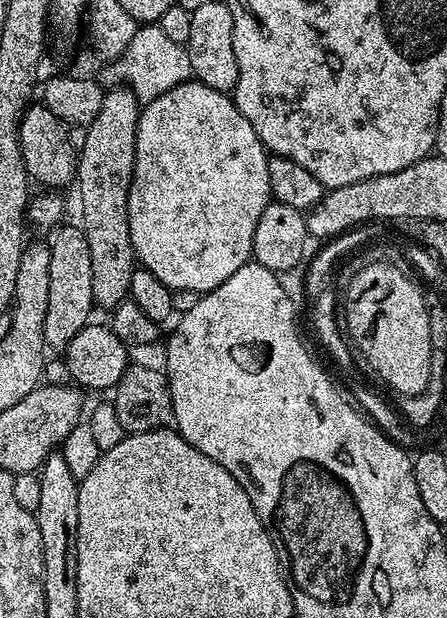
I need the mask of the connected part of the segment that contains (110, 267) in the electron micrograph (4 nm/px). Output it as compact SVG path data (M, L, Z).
M127 86L109 87L104 93L102 110L98 110L98 118L94 118L94 122L90 122L86 128L86 142L82 142L76 158L74 184L75 187L80 187L80 212L84 215L82 227L86 242L90 246L90 270L94 270L93 301L97 309L111 310L117 308L122 301L129 299L130 278L138 267L130 242L128 199L130 198L130 182L134 174L136 135L141 107L140 101Z

